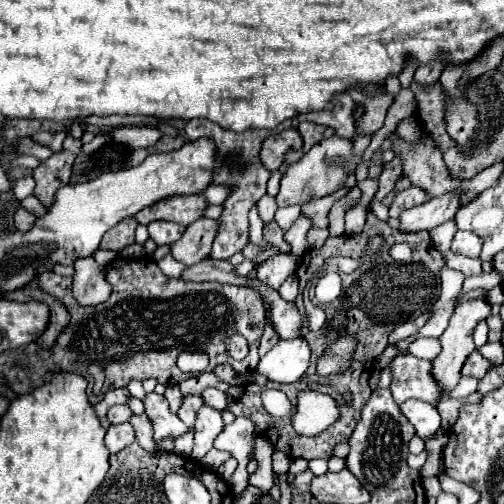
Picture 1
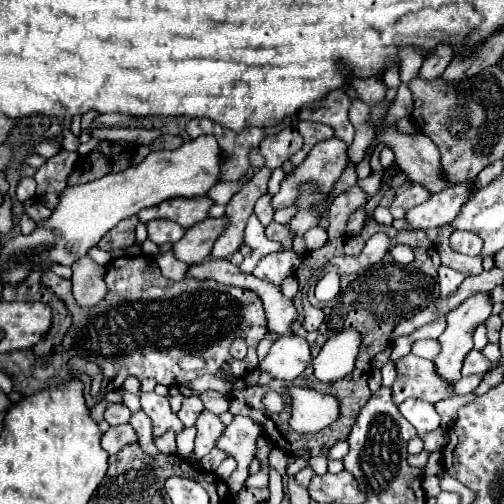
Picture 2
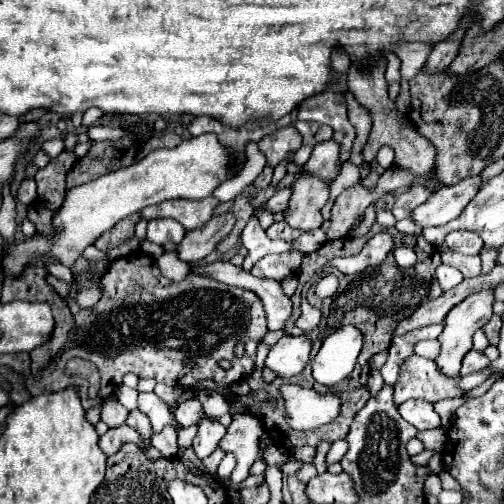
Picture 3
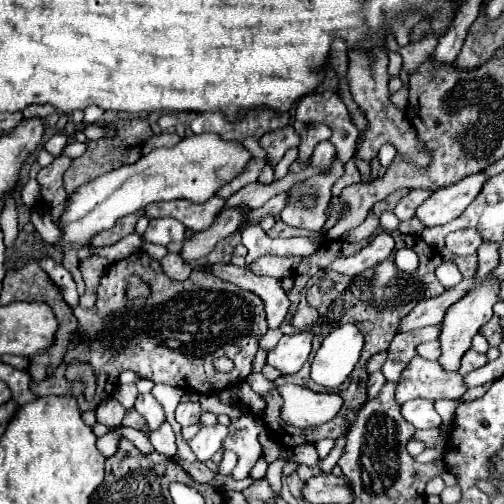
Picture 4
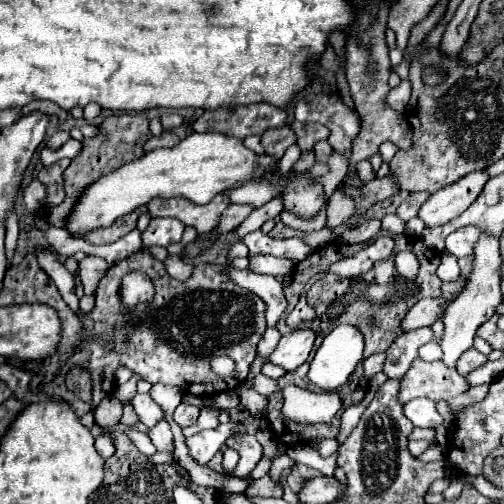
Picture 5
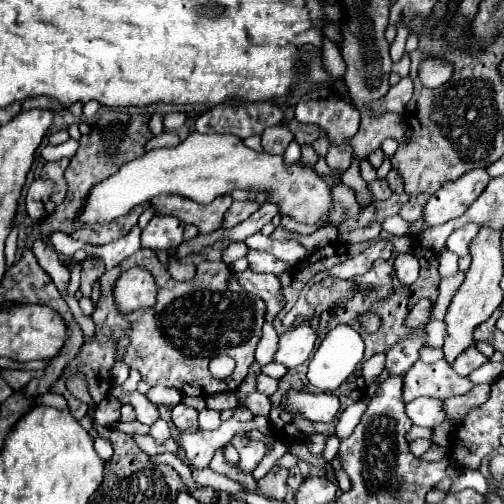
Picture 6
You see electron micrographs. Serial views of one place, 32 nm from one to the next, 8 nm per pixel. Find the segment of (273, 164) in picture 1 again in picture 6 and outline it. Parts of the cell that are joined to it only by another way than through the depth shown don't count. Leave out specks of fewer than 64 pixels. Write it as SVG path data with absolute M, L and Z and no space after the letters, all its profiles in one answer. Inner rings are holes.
M282 124L282 126L272 126L272 128L266 128L266 130L262 132L262 148L264 148L264 152L268 152L268 154L278 154L278 156L282 156L284 150L286 150L286 146L288 146L288 142L290 142L292 138L294 138L294 136L292 136L292 132L286 128L286 124Z

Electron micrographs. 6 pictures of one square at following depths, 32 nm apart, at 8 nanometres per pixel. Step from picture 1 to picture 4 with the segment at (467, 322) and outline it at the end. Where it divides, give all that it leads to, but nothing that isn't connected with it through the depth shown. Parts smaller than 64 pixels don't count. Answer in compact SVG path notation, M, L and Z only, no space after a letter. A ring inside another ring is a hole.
M482 240L476 256L478 256L478 270L476 270L476 276L474 276L476 286L472 288L472 292L466 292L454 306L450 306L450 310L448 310L448 314L444 316L444 322L442 322L442 334L440 334L442 356L440 356L440 364L446 370L458 370L460 358L472 346L474 334L492 318L492 314L494 314L492 312L492 306L500 300L498 298L500 282L498 280L492 280L492 272L500 264L498 244L488 244L488 240Z

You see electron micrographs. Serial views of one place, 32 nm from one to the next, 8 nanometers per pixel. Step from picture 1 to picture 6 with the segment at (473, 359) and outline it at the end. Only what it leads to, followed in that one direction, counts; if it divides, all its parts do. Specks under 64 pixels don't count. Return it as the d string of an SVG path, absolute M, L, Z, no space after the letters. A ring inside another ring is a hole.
M472 344L472 348L466 348L454 362L452 362L452 368L458 376L470 376L472 370L480 368L488 358L476 348L476 344Z

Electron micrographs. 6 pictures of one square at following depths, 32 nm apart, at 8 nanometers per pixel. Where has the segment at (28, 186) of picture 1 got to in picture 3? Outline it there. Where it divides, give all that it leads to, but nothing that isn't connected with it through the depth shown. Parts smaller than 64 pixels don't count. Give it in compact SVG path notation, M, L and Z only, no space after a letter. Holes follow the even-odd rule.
M28 178L22 182L20 190L18 190L18 200L26 206L34 204L38 200L38 186L36 186L36 180L34 178Z

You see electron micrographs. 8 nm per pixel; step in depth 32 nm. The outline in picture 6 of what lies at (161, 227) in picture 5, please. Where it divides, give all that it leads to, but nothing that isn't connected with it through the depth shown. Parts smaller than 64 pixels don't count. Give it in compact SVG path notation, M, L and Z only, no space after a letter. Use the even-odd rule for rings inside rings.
M154 216L142 230L142 248L168 250L182 244L184 222L176 216Z

